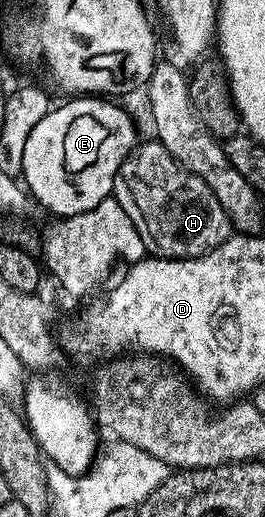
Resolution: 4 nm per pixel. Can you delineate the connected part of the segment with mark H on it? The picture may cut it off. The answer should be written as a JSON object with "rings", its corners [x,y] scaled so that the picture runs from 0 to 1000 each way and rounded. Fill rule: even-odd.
{"rings":[[[592,275],[570,279],[525,277],[506,292],[479,302],[468,315],[430,346],[426,385],[442,387],[449,398],[498,422],[498,437],[528,453],[555,489],[570,497],[619,503],[706,503],[785,491],[815,484],[875,453],[875,435],[845,398],[815,391],[815,375],[785,368],[785,352],[770,352],[740,337],[694,329],[619,290],[619,282]]]}

